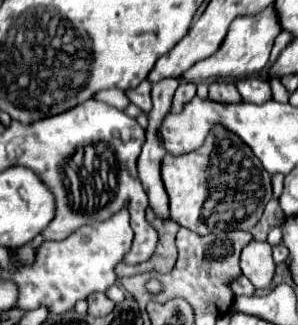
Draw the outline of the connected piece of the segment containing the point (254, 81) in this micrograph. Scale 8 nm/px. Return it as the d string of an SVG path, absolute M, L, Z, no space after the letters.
M244 78L244 82L236 82L236 88L242 96L244 102L252 102L252 104L264 104L272 98L270 92L270 82L262 80L262 78Z

